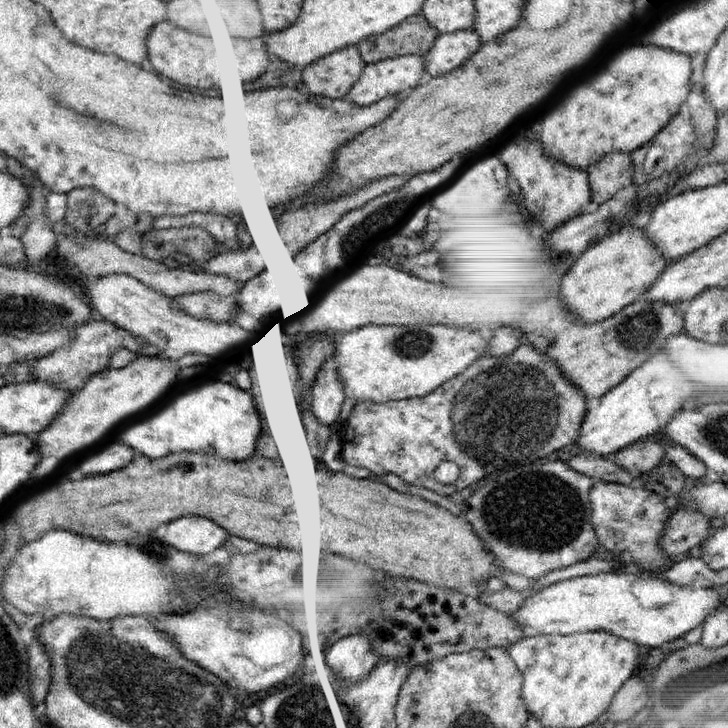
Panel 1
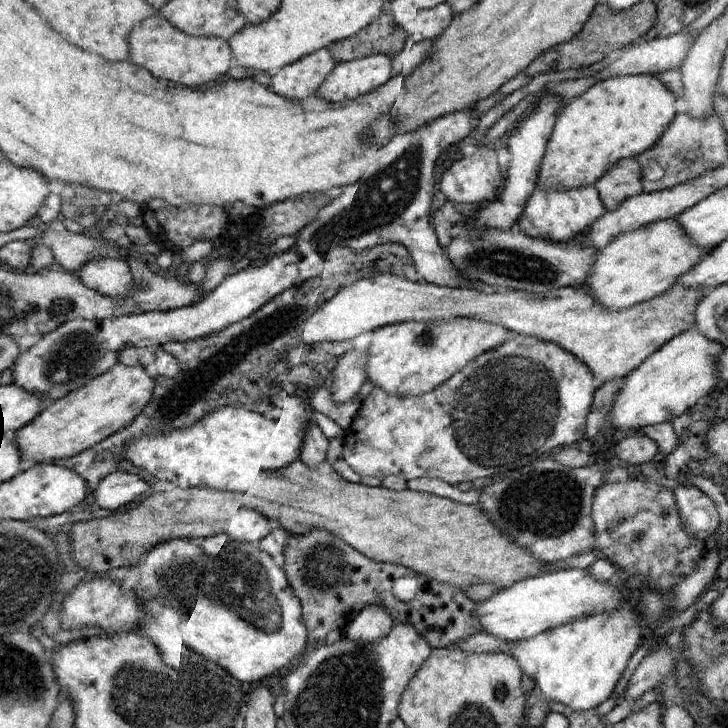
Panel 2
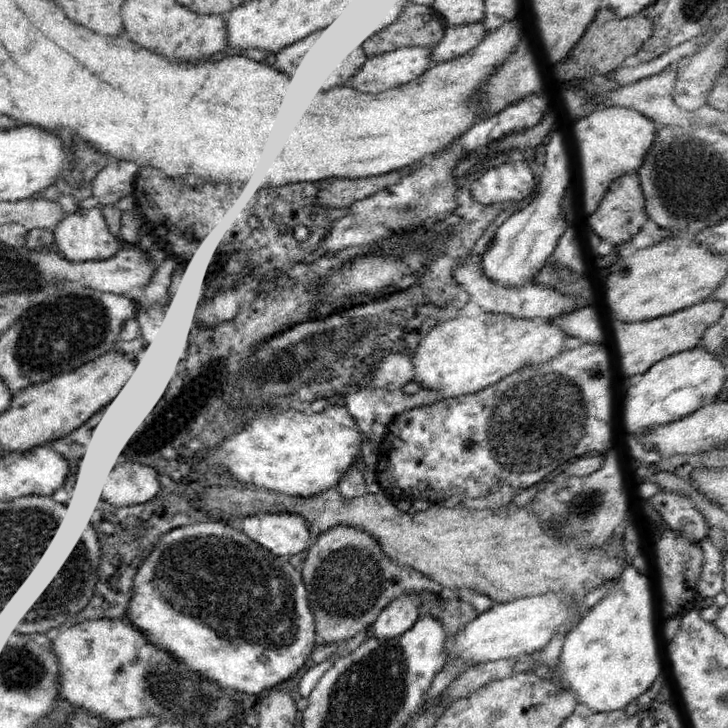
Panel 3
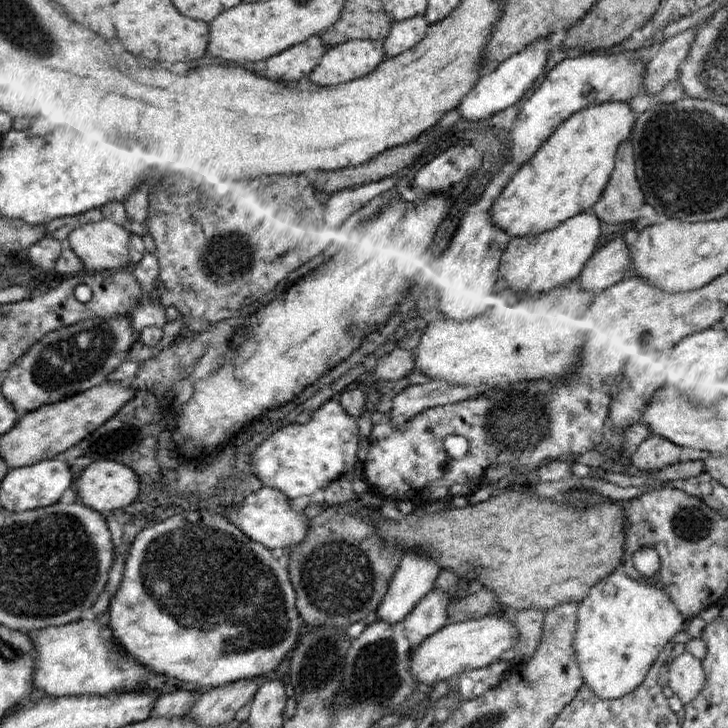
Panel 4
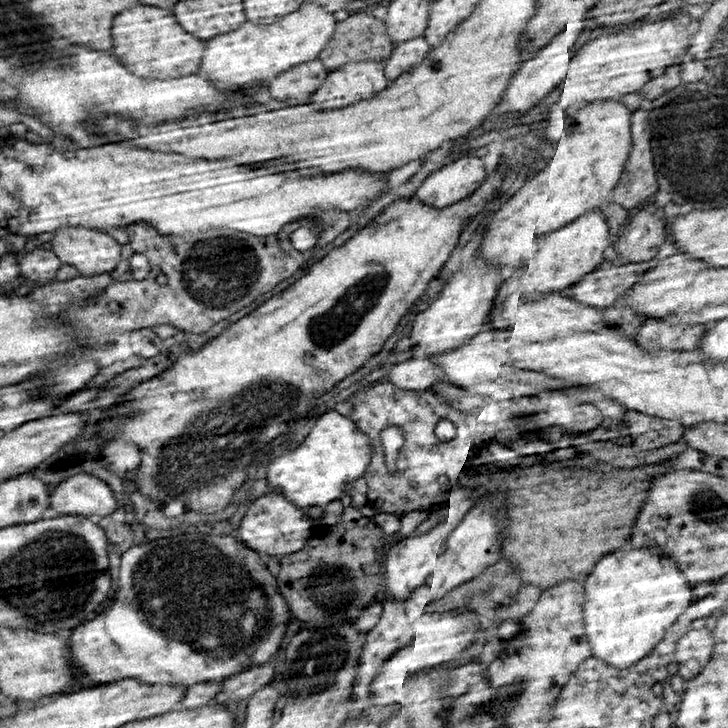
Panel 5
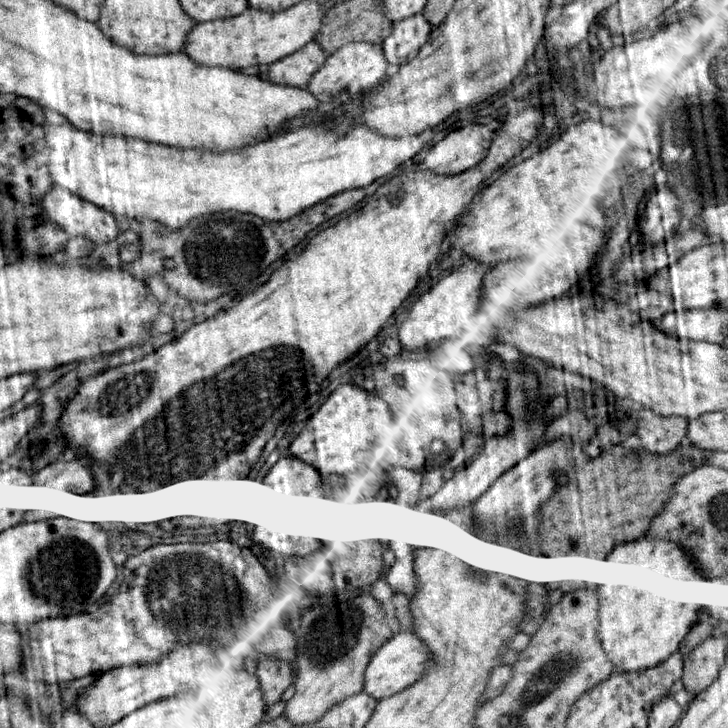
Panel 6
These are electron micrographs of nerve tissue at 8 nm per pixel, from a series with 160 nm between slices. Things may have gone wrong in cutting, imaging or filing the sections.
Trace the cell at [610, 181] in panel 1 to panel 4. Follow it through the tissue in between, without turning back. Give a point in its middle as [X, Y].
[623, 200]

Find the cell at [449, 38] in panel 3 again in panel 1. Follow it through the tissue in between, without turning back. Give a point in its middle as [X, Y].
[452, 50]

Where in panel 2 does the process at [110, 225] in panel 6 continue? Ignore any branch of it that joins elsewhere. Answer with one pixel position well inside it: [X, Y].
[110, 276]

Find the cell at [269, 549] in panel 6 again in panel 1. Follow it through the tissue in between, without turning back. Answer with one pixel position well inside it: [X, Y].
[200, 537]

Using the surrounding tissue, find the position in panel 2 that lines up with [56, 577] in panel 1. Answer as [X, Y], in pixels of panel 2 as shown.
[88, 608]

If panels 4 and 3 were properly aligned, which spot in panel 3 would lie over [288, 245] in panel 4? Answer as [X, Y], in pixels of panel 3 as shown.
[290, 243]

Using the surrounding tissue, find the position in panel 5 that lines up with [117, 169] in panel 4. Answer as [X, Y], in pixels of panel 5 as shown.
[105, 184]

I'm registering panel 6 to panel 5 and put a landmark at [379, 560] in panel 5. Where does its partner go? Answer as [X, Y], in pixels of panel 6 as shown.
[384, 553]

